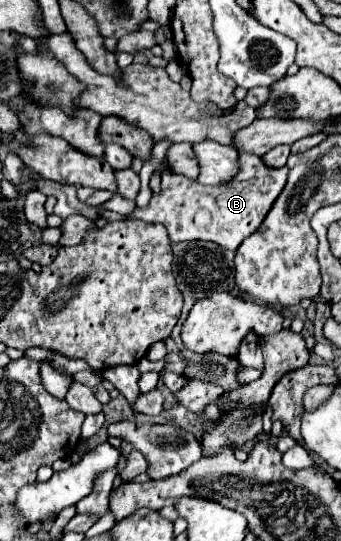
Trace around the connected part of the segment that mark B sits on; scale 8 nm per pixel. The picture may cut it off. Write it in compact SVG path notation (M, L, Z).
M239 154L239 172L229 184L201 186L187 176L169 174L161 176L161 190L151 196L149 204L135 208L129 216L121 216L111 210L101 210L105 220L135 218L145 222L161 222L167 228L171 242L183 240L209 240L227 250L237 250L239 244L255 232L271 210L275 198L281 194L287 182L287 168L269 168L263 158L255 154Z

